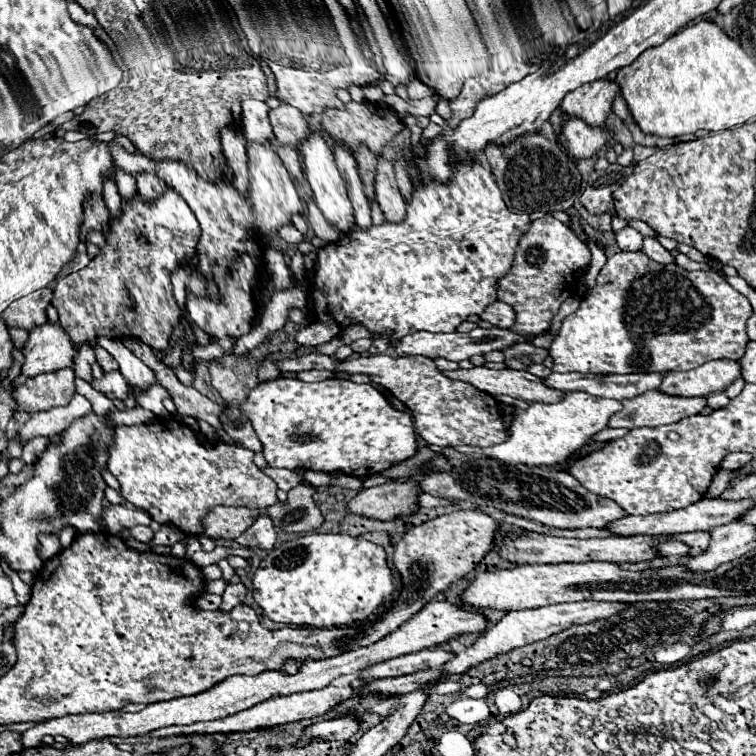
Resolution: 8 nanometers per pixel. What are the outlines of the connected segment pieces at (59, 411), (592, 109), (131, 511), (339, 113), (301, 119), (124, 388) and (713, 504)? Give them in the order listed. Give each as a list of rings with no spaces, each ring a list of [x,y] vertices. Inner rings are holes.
[[[74,394],[70,404],[60,408],[50,408],[46,412],[20,412],[16,410],[8,424],[8,440],[20,438],[24,444],[32,440],[34,436],[54,436],[64,432],[74,420],[84,418],[92,414],[92,404],[80,396]]]
[[[594,80],[588,84],[582,84],[574,92],[566,94],[562,100],[562,110],[568,110],[568,114],[576,118],[584,118],[588,124],[598,126],[604,124],[608,114],[612,112],[612,100],[620,92],[620,86],[614,80]]]
[[[106,506],[106,514],[102,514],[106,524],[108,524],[108,532],[110,534],[120,534],[122,528],[132,528],[136,524],[150,524],[150,514],[148,512],[140,512],[138,508],[126,508],[126,506]]]
[[[350,102],[346,104],[342,110],[326,110],[322,114],[322,124],[324,128],[330,132],[330,134],[336,134],[336,138],[344,138],[344,142],[348,142],[348,146],[356,148],[360,144],[366,144],[372,152],[382,152],[382,148],[386,146],[386,142],[390,142],[390,138],[394,134],[398,134],[404,124],[402,120],[392,112],[388,110],[388,106],[384,104],[372,104],[372,102]]]
[[[288,104],[270,110],[270,122],[276,138],[282,140],[284,146],[300,146],[300,142],[304,142],[312,134],[306,116],[298,108]]]
[[[120,372],[104,374],[104,378],[92,380],[92,388],[98,390],[100,394],[104,394],[106,398],[118,398],[118,400],[128,398],[128,382],[124,380],[124,376]]]
[[[704,498],[692,506],[674,510],[674,512],[666,512],[666,514],[648,514],[648,516],[624,516],[620,518],[620,522],[616,522],[616,526],[606,526],[608,530],[612,530],[618,536],[634,536],[634,534],[680,534],[680,532],[696,532],[696,530],[710,530],[728,522],[734,522],[740,518],[740,514],[744,514],[744,510],[748,510],[748,506],[752,506],[752,502],[724,502],[718,498]]]

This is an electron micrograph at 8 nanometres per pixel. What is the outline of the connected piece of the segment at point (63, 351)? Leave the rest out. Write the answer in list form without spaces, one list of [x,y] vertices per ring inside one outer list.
[[[46,322],[30,332],[30,340],[24,346],[26,362],[22,374],[32,378],[42,372],[54,372],[60,368],[70,368],[78,348],[60,324]]]

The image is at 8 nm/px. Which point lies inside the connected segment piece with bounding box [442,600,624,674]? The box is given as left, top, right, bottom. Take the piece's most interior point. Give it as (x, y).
(519, 628)

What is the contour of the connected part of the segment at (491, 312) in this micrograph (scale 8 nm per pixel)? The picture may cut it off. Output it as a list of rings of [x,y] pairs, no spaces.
[[[496,300],[496,302],[492,302],[492,304],[486,306],[486,310],[482,312],[480,318],[486,320],[486,322],[490,322],[492,326],[510,328],[516,322],[516,312],[514,312],[514,308],[510,304]]]

